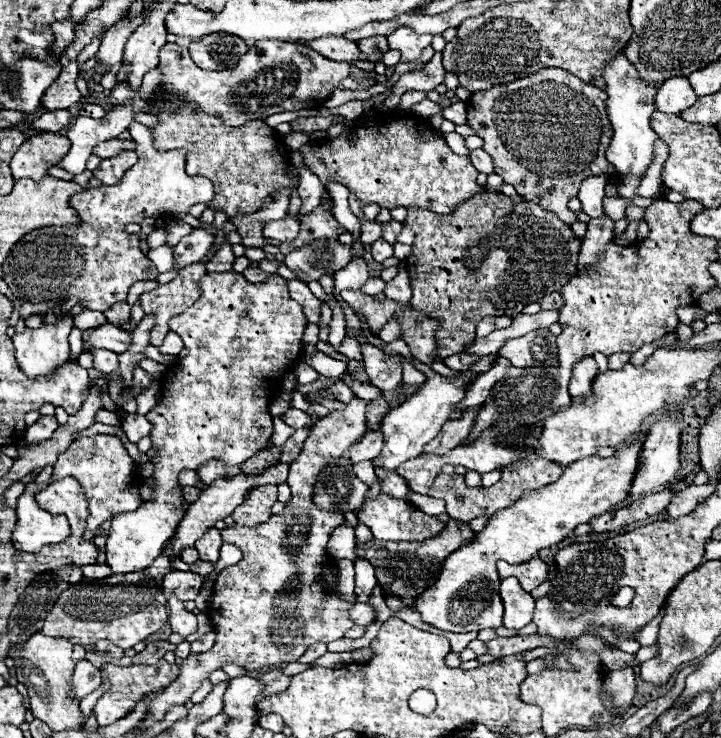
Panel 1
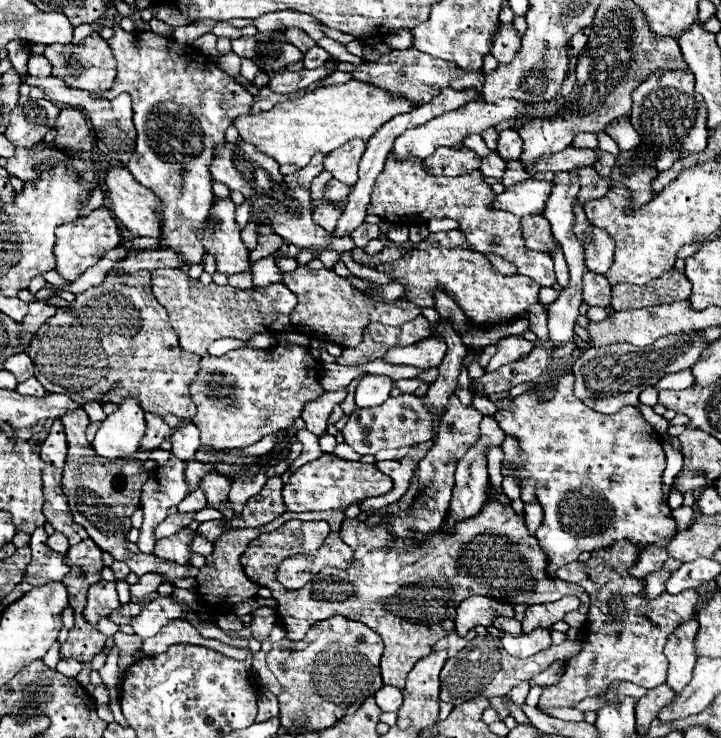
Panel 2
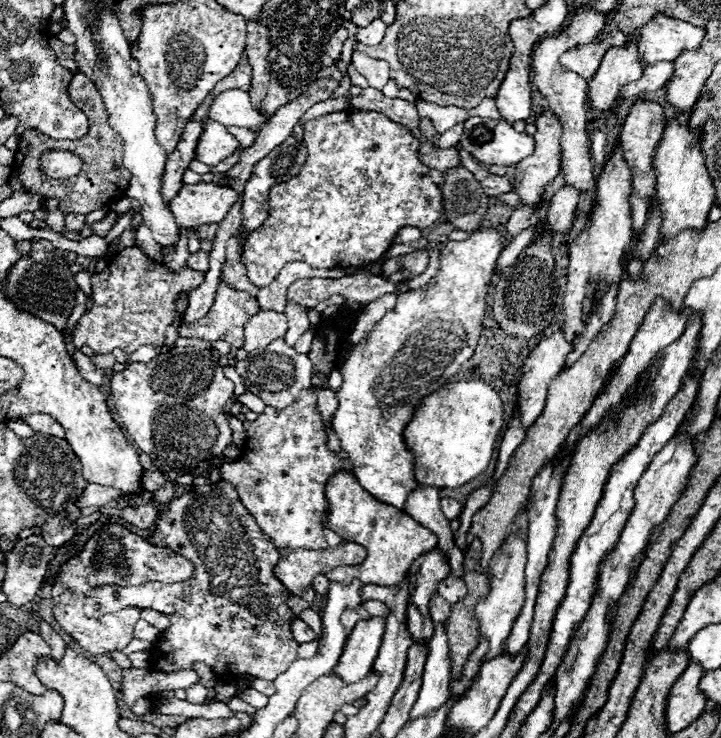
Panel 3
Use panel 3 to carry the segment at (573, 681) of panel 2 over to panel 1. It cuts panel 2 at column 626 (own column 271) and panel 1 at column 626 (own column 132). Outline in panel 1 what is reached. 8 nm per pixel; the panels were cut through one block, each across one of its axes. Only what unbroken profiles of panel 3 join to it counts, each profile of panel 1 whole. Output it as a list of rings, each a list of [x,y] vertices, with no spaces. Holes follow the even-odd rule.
[[[620,588],[614,596],[612,596],[612,604],[614,606],[620,606],[620,608],[624,608],[624,606],[628,606],[630,602],[632,602],[632,598],[634,598],[634,590],[632,588]]]

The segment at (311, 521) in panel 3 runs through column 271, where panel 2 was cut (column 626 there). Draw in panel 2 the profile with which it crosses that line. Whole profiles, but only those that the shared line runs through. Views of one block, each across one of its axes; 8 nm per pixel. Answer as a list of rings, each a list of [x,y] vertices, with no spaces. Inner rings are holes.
[[[564,374],[564,378],[556,382],[554,398],[540,400],[534,392],[520,394],[508,410],[498,410],[494,418],[508,436],[518,440],[520,452],[526,456],[520,468],[512,468],[508,458],[502,458],[502,476],[514,474],[516,484],[528,478],[536,482],[536,498],[544,508],[544,522],[536,532],[536,540],[548,558],[548,576],[552,576],[560,566],[578,560],[582,552],[612,546],[612,542],[618,540],[648,544],[676,534],[674,518],[666,518],[660,512],[662,472],[666,468],[662,442],[638,408],[626,406],[616,414],[594,412],[574,396],[574,376]]]

